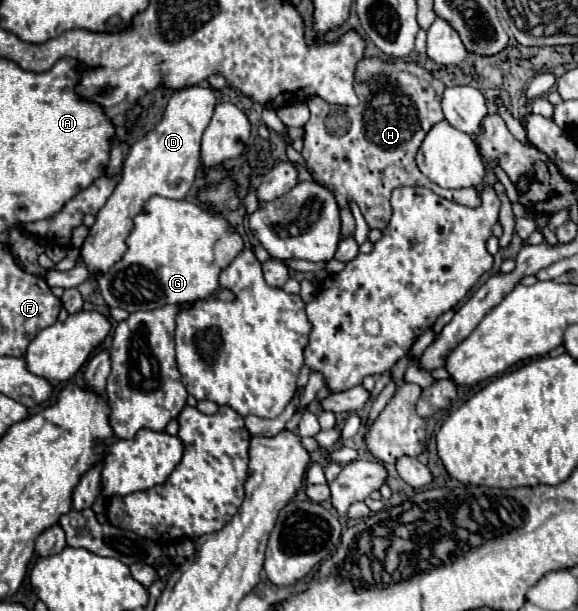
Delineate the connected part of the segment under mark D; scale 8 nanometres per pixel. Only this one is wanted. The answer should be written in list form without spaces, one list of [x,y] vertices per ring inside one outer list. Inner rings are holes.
[[[191,86],[173,92],[163,120],[135,142],[123,162],[121,178],[105,202],[105,206],[97,212],[95,224],[89,228],[89,238],[85,238],[81,246],[81,260],[89,268],[89,272],[105,274],[119,258],[123,258],[127,250],[127,236],[133,230],[133,218],[143,210],[151,196],[163,196],[173,200],[183,200],[195,182],[199,172],[199,146],[201,136],[213,116],[215,110],[215,92],[203,86]]]

